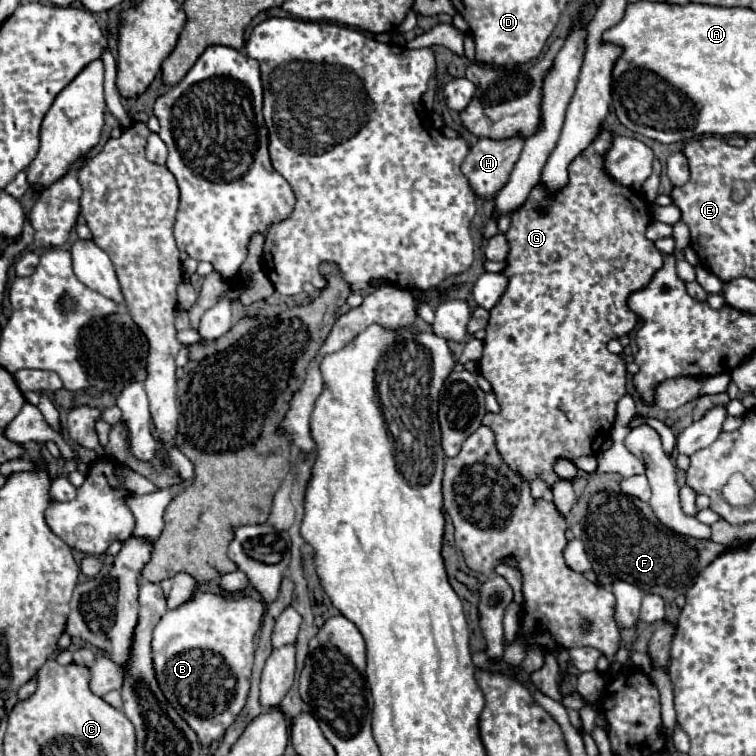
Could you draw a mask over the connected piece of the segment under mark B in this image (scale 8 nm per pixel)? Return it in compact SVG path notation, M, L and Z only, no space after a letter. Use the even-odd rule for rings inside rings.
M197 593L157 623L151 641L153 669L169 705L197 733L201 745L211 745L235 721L249 693L255 653L255 633L265 607L251 597Z

